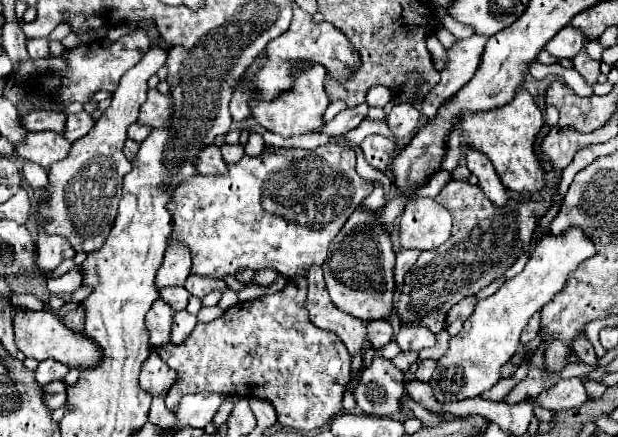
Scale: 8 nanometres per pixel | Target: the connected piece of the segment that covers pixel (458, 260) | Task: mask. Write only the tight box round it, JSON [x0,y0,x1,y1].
[395,179,549,333]

